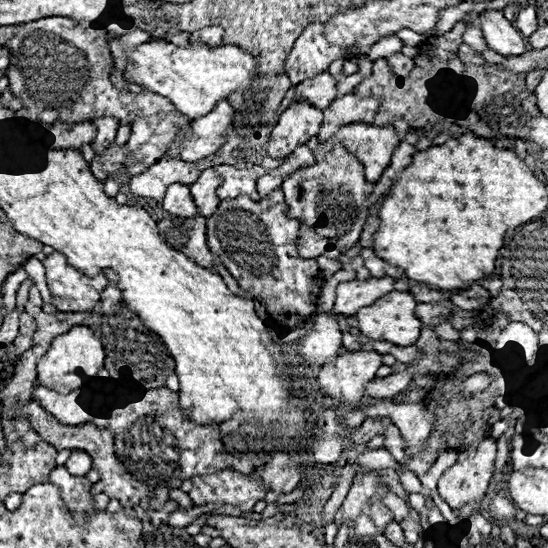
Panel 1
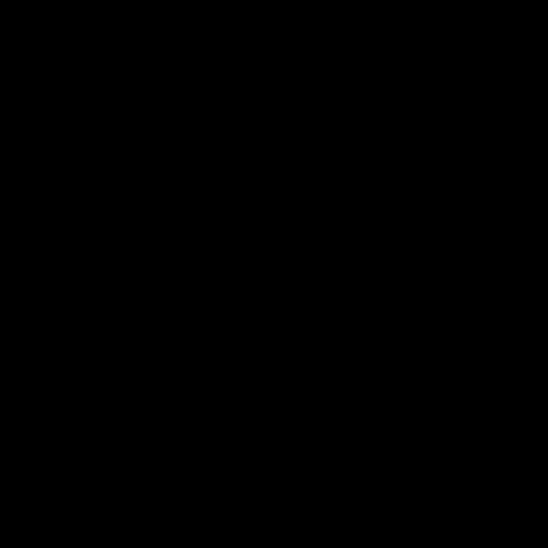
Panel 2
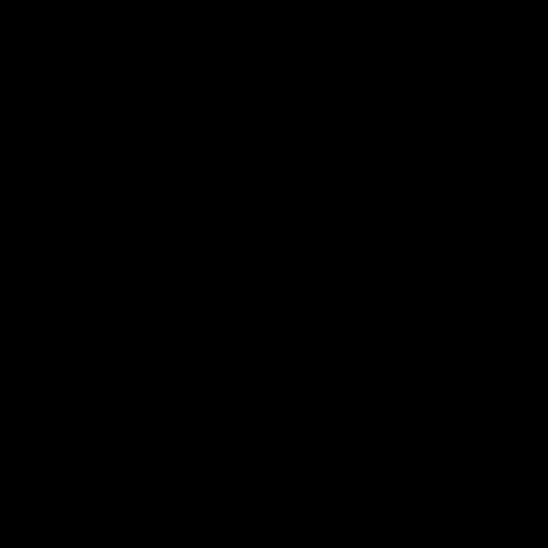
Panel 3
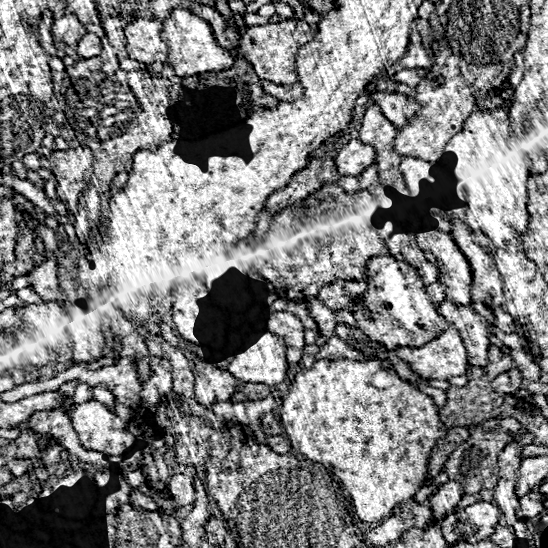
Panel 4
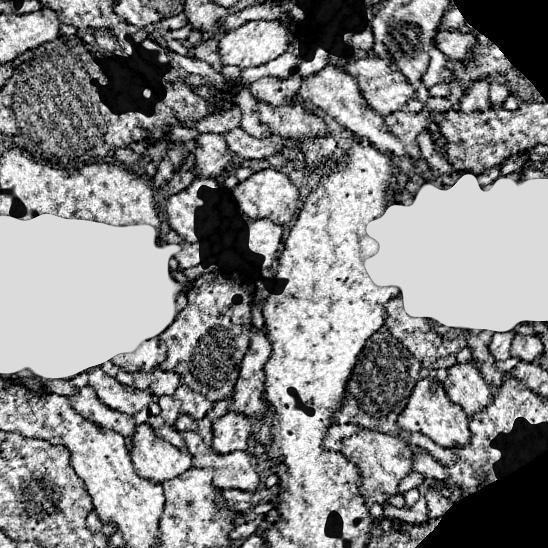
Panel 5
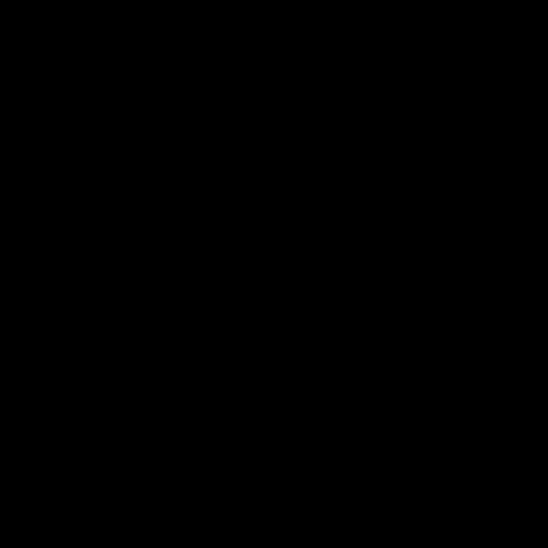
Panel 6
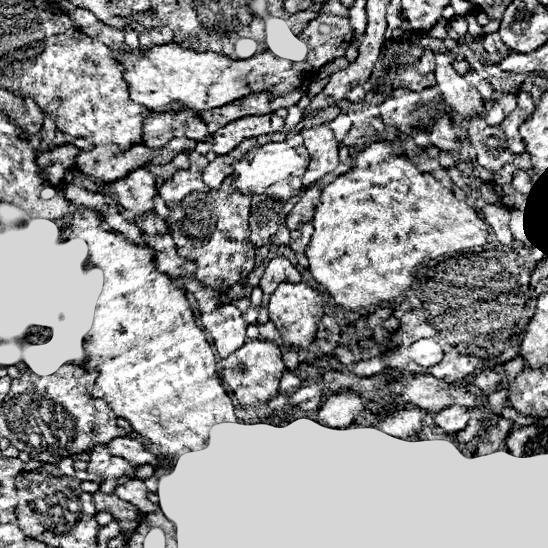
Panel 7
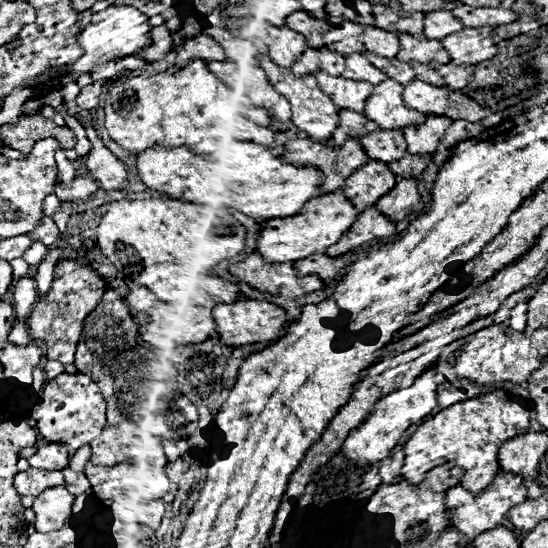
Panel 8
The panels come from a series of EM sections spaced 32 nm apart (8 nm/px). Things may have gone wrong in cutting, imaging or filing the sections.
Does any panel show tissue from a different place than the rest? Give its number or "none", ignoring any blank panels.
8

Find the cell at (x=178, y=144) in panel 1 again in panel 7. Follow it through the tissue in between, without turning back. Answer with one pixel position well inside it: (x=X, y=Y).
(x=186, y=123)

